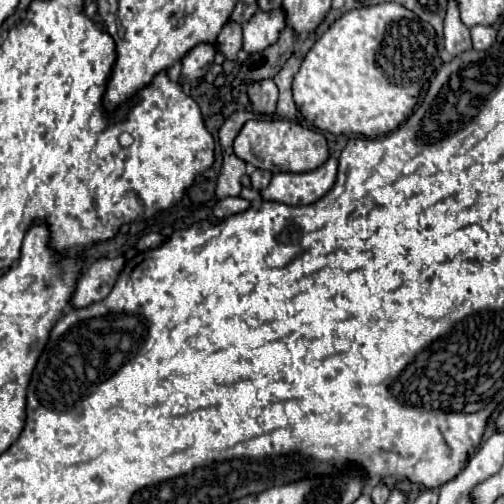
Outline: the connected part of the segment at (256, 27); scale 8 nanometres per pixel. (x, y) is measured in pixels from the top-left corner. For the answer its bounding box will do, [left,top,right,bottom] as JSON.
[243,8,285,52]

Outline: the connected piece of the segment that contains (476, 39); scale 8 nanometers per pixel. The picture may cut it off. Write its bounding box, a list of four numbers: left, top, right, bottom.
[471,26,497,50]

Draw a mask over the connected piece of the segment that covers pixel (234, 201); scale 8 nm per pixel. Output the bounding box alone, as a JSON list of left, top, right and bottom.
[213,196,251,220]

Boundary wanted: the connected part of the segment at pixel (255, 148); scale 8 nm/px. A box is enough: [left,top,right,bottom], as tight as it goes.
[235,120,329,172]

